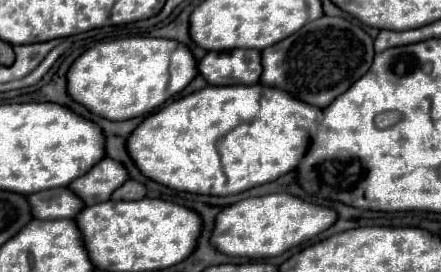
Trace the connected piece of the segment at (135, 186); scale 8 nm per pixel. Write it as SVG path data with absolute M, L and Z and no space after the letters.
M127 181L127 185L119 187L115 193L113 193L113 201L119 201L119 199L143 199L147 195L147 189L143 183L139 181Z

